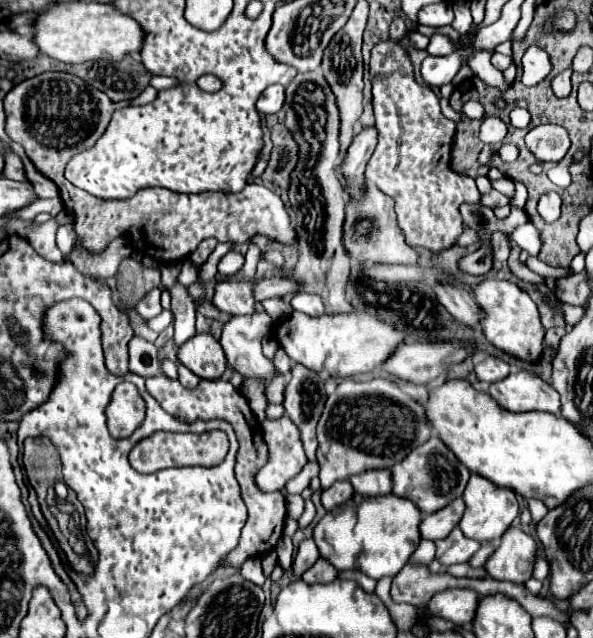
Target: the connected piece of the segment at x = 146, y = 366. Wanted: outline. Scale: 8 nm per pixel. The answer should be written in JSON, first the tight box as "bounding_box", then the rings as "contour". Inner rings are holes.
{"bounding_box":[128,335,160,379],"contour":[[[134,335],[128,343],[128,367],[130,367],[130,373],[136,373],[144,379],[158,375],[160,365],[158,365],[156,347],[150,341]]]}

